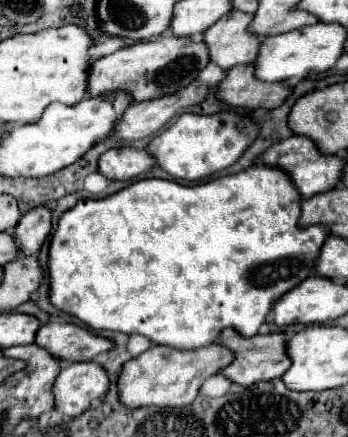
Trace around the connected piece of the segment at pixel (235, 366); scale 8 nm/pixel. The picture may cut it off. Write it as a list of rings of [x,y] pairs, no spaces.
[[[226,328],[226,330],[222,330],[218,344],[230,348],[232,354],[234,354],[232,364],[228,364],[220,372],[224,378],[228,378],[234,384],[250,386],[254,382],[274,380],[274,378],[280,378],[280,374],[290,368],[290,358],[286,356],[286,348],[284,348],[284,344],[286,344],[284,334],[266,334],[266,336],[254,336],[254,338],[240,338],[232,328]]]

